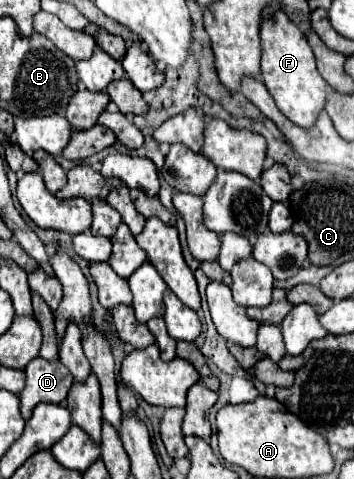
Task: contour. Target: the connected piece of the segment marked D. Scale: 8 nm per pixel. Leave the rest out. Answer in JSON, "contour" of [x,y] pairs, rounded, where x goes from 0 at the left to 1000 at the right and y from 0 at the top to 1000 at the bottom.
{"contour":[[[90,749],[73,762],[73,808],[56,820],[56,858],[68,875],[85,875],[90,854],[107,841],[175,841],[209,800],[209,787],[169,754]]]}

